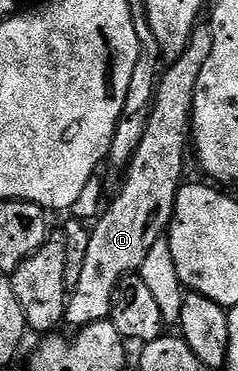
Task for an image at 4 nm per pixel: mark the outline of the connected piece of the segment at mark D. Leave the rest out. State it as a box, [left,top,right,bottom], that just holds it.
[65,26,213,330]

